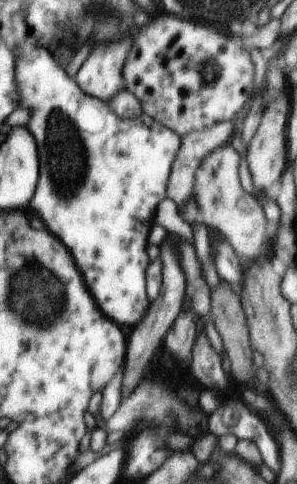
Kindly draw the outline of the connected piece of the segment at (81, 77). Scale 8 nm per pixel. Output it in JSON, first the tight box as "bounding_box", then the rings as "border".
{"bounding_box":[75,37,133,101],"border":[[[133,37],[99,43],[81,67],[75,78],[76,81],[88,93],[101,97],[104,101],[112,101],[121,91],[128,89],[124,77],[124,68],[132,48]]]}

